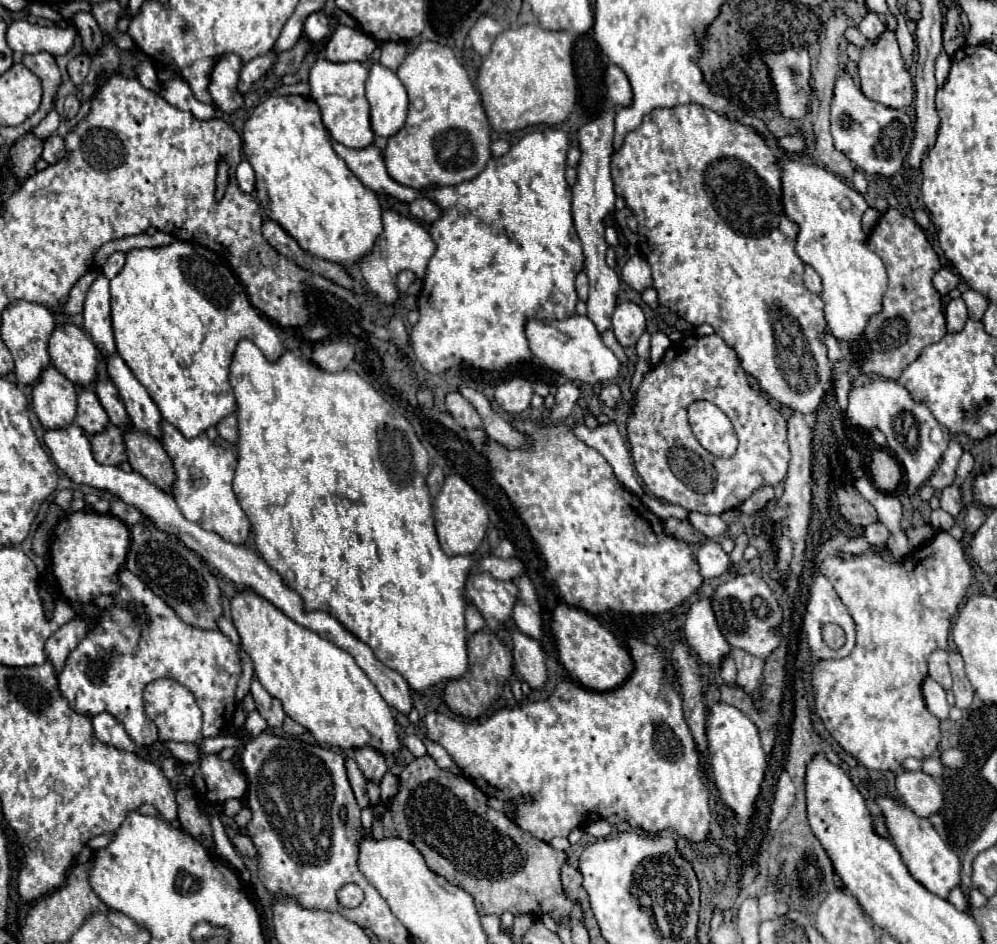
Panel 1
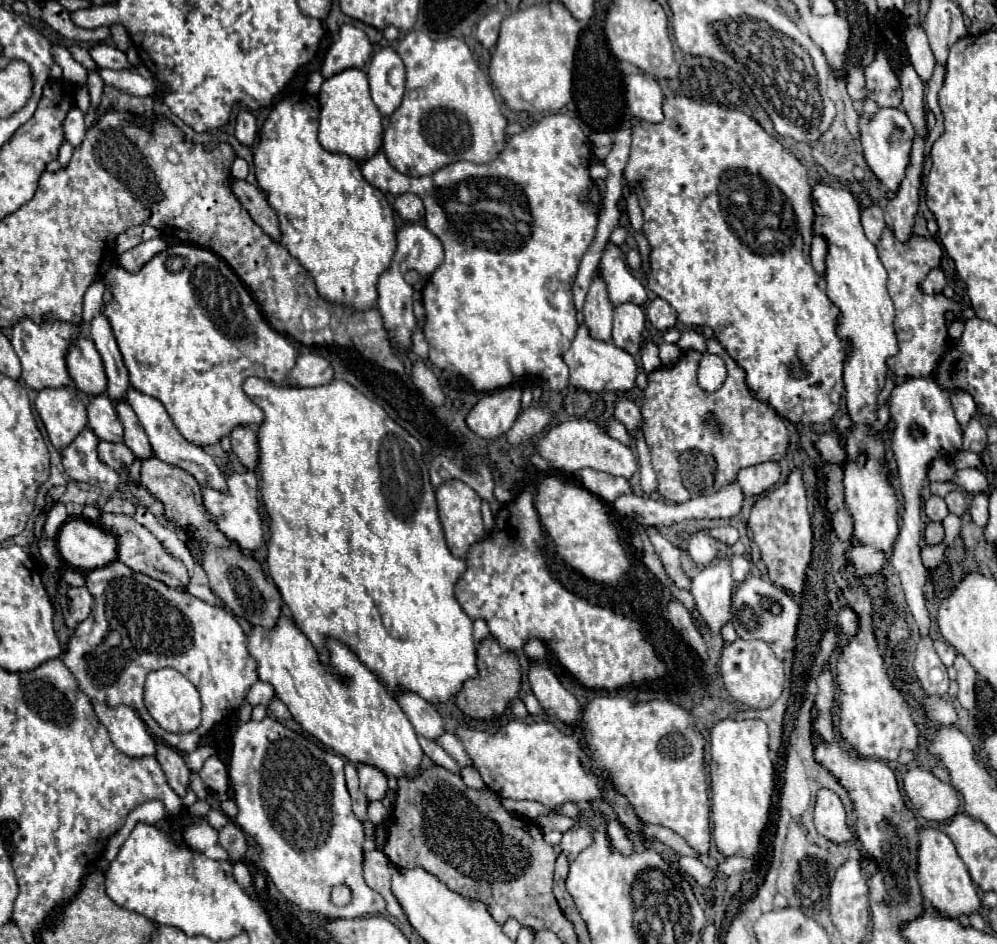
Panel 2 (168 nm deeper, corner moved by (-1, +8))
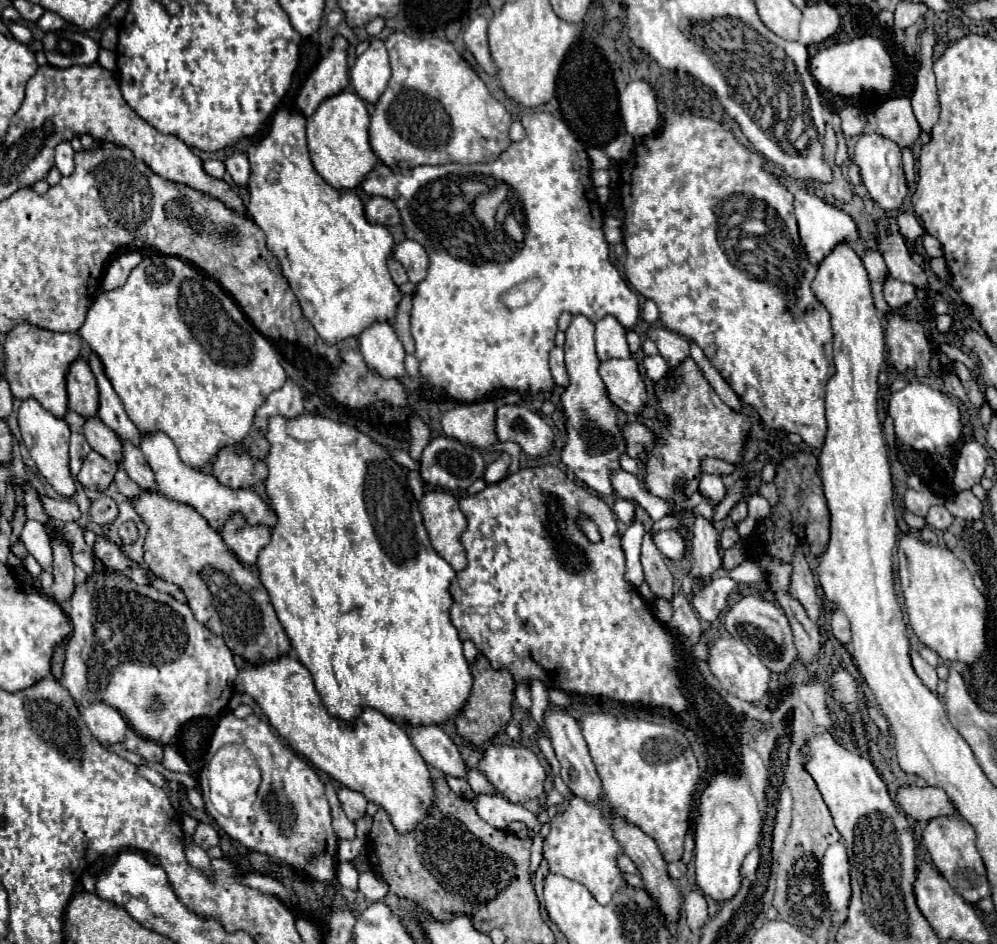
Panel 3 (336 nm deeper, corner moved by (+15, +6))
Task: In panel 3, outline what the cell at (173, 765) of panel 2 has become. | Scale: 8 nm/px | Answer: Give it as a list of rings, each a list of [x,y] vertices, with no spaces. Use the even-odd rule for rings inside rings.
[[[130,727],[126,731],[126,739],[124,739],[124,747],[136,755],[140,755],[142,759],[146,759],[148,763],[160,763],[162,759],[162,745],[150,739],[144,739],[140,735],[136,735]]]

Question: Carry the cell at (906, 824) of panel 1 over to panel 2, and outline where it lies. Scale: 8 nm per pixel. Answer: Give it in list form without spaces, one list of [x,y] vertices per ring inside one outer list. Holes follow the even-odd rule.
[[[920,827],[918,829],[918,869],[916,869],[916,879],[920,883],[922,895],[926,903],[930,903],[934,909],[942,911],[948,917],[960,917],[960,915],[970,915],[980,911],[980,897],[978,891],[970,879],[970,873],[960,861],[960,855],[956,853],[956,847],[952,839],[932,827]]]

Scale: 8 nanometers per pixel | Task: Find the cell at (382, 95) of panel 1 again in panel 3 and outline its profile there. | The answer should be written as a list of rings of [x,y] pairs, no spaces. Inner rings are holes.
[[[370,41],[370,47],[360,57],[356,57],[354,67],[350,69],[350,77],[352,87],[360,99],[366,103],[378,101],[390,79],[390,63],[384,41]]]

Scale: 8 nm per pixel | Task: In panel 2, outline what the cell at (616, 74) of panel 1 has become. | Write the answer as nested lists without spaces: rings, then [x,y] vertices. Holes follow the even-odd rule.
[[[644,73],[626,75],[626,107],[628,111],[642,121],[660,123],[664,119],[662,115],[662,101],[664,93],[660,89],[660,83]]]

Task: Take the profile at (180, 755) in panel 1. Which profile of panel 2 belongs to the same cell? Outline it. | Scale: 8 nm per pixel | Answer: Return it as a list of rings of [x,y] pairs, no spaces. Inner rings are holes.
[[[112,561],[106,567],[90,571],[88,577],[86,577],[86,585],[88,585],[88,591],[92,593],[92,597],[94,597],[92,613],[86,621],[82,621],[76,627],[74,635],[70,637],[68,649],[62,655],[64,665],[70,669],[70,673],[78,681],[78,687],[92,701],[106,703],[110,707],[116,707],[116,705],[132,707],[142,717],[148,731],[158,741],[166,743],[172,749],[178,749],[184,755],[192,753],[194,749],[198,749],[200,739],[216,723],[220,723],[220,719],[226,717],[228,709],[238,709],[240,707],[240,703],[246,697],[250,685],[258,679],[258,665],[256,665],[256,659],[246,649],[246,635],[244,635],[242,627],[222,607],[208,605],[208,603],[192,597],[190,593],[178,593],[178,591],[166,587],[164,583],[160,583],[156,579],[150,579],[144,573],[136,573],[136,571],[128,569],[120,561]],[[162,667],[172,667],[172,669],[180,671],[184,677],[188,677],[194,683],[194,687],[200,693],[202,725],[192,733],[168,733],[144,709],[144,699],[142,699],[144,679],[150,671],[156,671],[156,669],[162,669]]]

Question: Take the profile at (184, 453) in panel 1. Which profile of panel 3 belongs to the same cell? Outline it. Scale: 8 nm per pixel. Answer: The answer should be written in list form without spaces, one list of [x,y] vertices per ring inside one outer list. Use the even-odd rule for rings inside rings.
[[[232,515],[220,531],[226,547],[240,559],[240,563],[256,569],[258,553],[270,543],[270,531],[262,525],[248,525],[242,515]]]

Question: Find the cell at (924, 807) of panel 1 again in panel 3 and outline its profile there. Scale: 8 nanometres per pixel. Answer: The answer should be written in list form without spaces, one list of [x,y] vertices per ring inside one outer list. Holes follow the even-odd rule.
[[[902,787],[898,803],[904,813],[916,821],[930,821],[942,815],[956,815],[952,801],[944,789],[938,787]]]

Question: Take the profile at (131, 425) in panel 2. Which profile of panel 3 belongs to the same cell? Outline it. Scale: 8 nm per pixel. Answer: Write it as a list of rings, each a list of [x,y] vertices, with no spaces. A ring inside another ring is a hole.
[[[122,441],[122,447],[124,447],[124,457],[122,457],[120,467],[126,469],[130,479],[138,483],[142,491],[158,491],[156,477],[152,475],[152,469],[148,467],[148,461],[144,459],[142,451],[134,447],[132,443],[124,443],[124,441]]]

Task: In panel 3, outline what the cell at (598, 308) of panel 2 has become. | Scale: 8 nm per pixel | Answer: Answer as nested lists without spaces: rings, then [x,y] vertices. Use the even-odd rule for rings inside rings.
[[[576,315],[566,329],[566,345],[564,345],[564,363],[570,377],[568,387],[560,395],[562,411],[566,415],[566,435],[568,441],[560,453],[562,463],[570,469],[586,487],[600,495],[612,495],[612,471],[620,467],[620,455],[624,455],[624,435],[618,423],[618,411],[608,399],[606,385],[598,375],[598,357],[594,349],[594,325]]]

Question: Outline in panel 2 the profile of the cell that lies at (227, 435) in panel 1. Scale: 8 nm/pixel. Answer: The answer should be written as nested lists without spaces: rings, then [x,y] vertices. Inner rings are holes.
[[[238,425],[230,431],[232,451],[240,457],[242,465],[250,471],[256,469],[258,461],[258,445],[256,445],[256,427],[252,425]]]

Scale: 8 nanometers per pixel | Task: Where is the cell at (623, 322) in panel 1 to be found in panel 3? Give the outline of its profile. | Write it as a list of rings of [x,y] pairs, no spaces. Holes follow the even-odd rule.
[[[604,317],[596,323],[596,353],[600,361],[630,357],[626,331],[614,317]]]

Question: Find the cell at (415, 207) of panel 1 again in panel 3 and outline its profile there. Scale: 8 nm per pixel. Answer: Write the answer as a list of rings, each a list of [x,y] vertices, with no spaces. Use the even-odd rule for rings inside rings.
[[[370,197],[364,203],[364,215],[370,223],[378,223],[384,227],[400,225],[400,211],[394,207],[392,201],[384,197]]]

